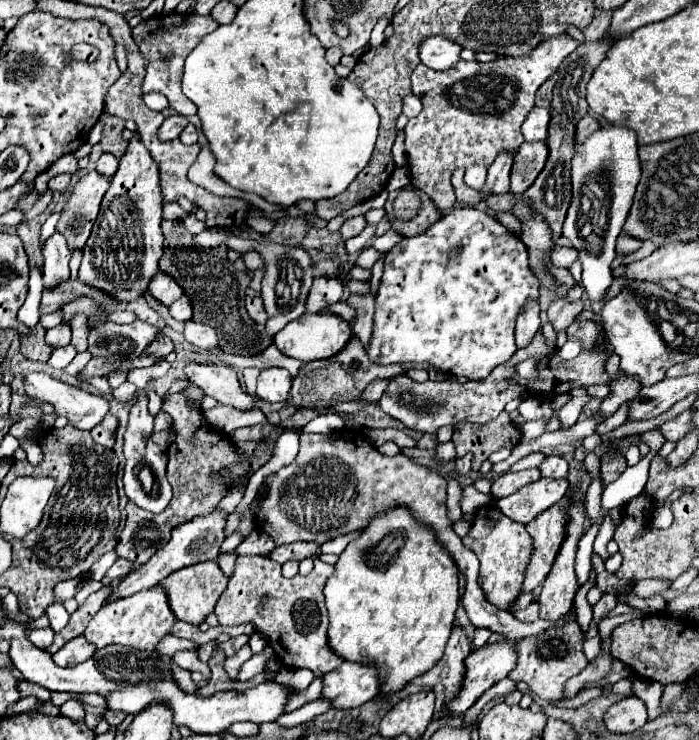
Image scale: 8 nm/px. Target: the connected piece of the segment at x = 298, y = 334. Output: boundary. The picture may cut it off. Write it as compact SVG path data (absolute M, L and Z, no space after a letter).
M306 312L300 318L288 322L274 336L274 344L282 354L296 358L296 360L302 360L302 362L310 362L310 360L316 360L316 358L332 356L334 352L344 348L344 344L348 342L350 336L352 336L352 328L340 316L336 316L332 312L320 312L320 314L308 314Z

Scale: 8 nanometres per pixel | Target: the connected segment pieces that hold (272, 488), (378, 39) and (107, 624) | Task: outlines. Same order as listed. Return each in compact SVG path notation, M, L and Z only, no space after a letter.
M338 430L330 434L302 434L296 460L276 474L270 474L264 480L264 486L268 488L268 496L256 512L256 524L266 534L270 534L276 544L298 540L320 544L354 530L362 530L378 510L402 504L408 506L420 522L428 524L438 534L438 540L444 544L444 548L452 552L452 558L456 560L460 572L466 576L462 606L466 608L476 628L490 628L492 632L500 632L508 640L520 642L522 638L536 632L544 632L552 626L562 626L570 620L576 620L574 606L564 618L556 622L536 620L530 624L524 624L516 620L516 616L512 616L510 612L492 606L478 586L480 564L476 554L468 550L462 544L460 536L456 536L456 532L452 530L452 520L448 518L446 508L446 480L438 472L412 462L404 454L380 454L376 446L370 444L370 440L360 432Z
M380 20L380 24L376 24L376 28L372 30L372 38L370 38L370 48L380 48L384 44L384 28L388 26L388 20Z
M154 584L152 588L140 590L134 596L106 602L98 610L94 620L88 624L84 636L96 648L104 648L108 644L122 644L122 646L130 646L130 648L136 648L142 652L156 652L158 642L170 634L170 630L176 622L178 620L170 608L168 594L164 592L164 588L160 584Z

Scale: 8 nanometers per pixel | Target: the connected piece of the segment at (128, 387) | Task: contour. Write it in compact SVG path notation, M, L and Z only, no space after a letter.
M124 382L122 386L118 386L118 388L114 390L112 396L114 396L116 400L120 400L120 402L128 402L128 400L134 398L134 392L136 392L136 386L130 384L130 382Z

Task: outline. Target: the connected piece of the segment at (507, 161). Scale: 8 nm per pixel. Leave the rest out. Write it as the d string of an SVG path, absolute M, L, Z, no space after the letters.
M504 150L500 152L500 156L494 160L494 164L488 168L488 178L486 178L486 184L482 188L482 192L496 192L496 194L504 194L504 192L510 192L510 168L512 168L512 162L514 162L514 156L510 150Z

